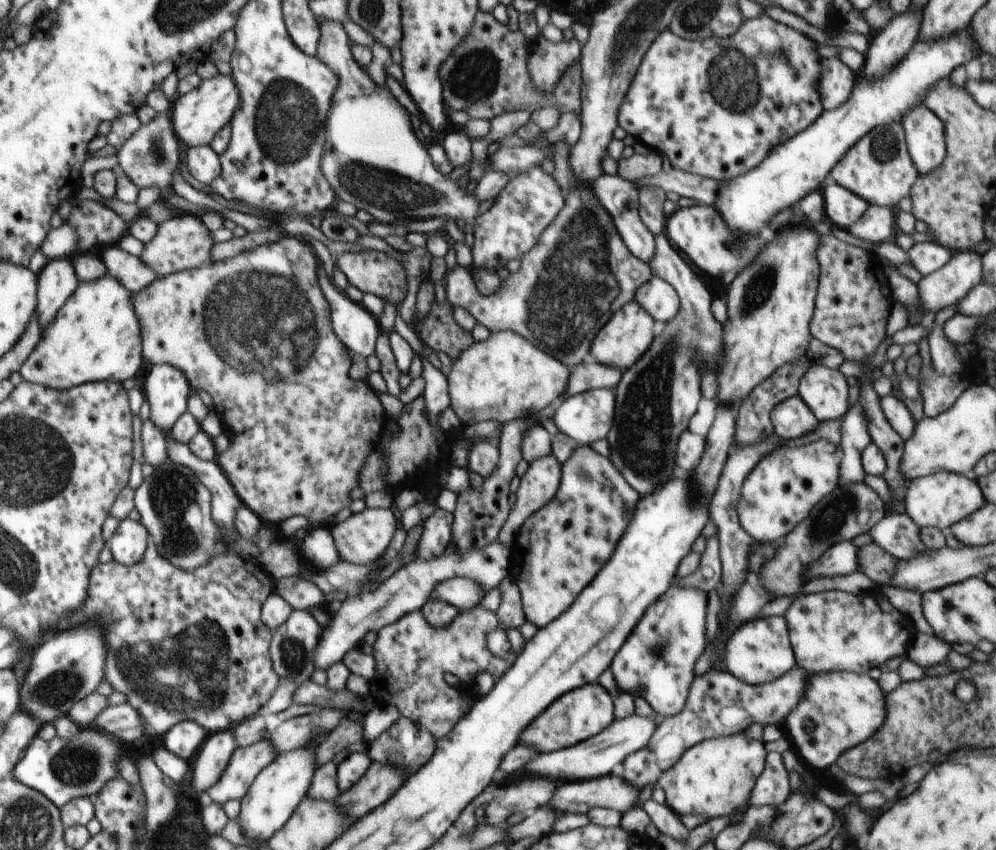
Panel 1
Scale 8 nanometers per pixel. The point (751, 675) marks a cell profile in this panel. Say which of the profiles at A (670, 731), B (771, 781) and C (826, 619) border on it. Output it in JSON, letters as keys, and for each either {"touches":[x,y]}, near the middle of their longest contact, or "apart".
{"A":{"touches":[749,683]},"B":"apart","C":{"touches":[789,640]}}

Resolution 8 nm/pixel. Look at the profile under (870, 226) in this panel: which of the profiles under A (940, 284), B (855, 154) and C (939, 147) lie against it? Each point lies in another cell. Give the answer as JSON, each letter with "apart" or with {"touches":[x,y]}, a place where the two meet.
{"A":"apart","B":{"touches":[883,206]},"C":"apart"}

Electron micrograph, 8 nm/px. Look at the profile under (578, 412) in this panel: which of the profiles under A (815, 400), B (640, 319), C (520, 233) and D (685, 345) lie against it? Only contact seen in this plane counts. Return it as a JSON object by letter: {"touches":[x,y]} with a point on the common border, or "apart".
{"A":"apart","B":"apart","C":"apart","D":{"touches":[613,414]}}

